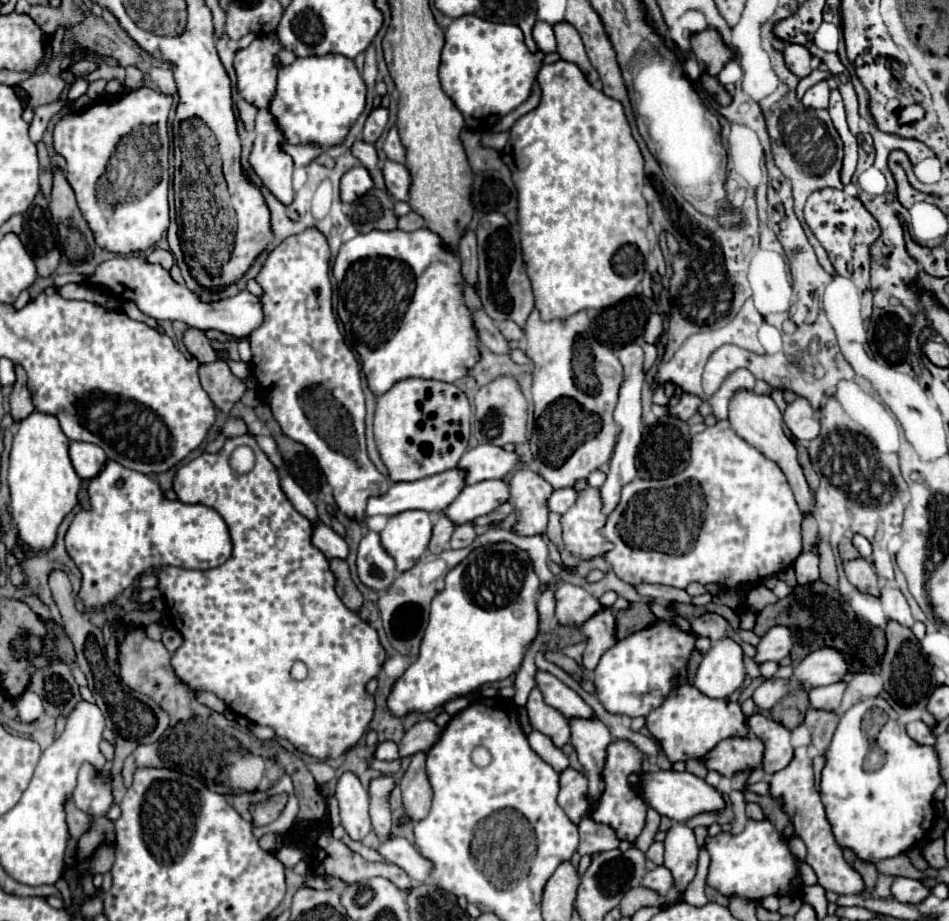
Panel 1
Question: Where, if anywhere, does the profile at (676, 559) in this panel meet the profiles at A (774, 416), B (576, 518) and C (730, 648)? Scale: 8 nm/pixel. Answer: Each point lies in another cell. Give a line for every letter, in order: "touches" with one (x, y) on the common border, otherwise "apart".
A: touches (770, 461)
B: touches (604, 537)
C: apart

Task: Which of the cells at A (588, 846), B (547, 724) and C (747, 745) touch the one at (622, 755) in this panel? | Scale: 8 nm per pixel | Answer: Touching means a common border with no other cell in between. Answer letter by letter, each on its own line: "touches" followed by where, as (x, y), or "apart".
A: touches (605, 824)
B: apart
C: apart

